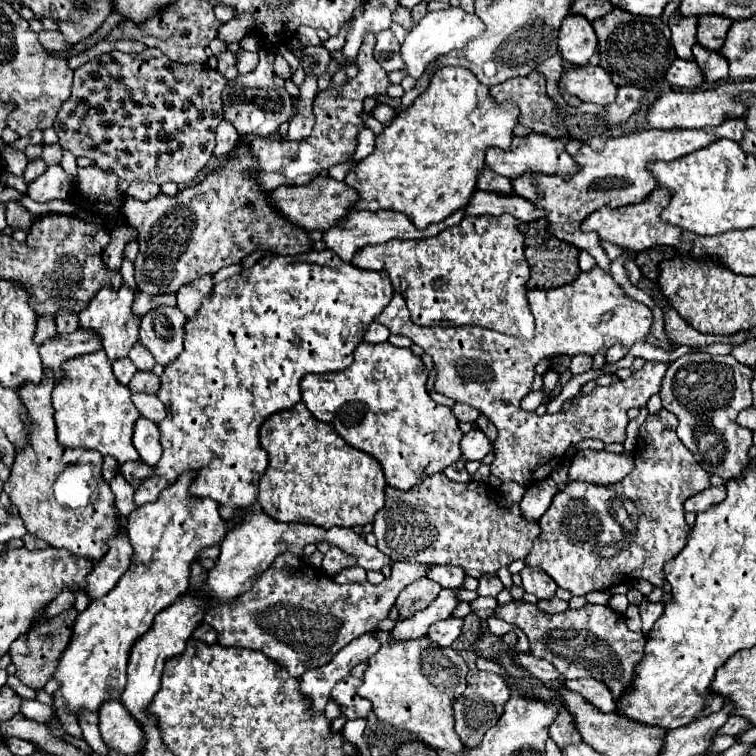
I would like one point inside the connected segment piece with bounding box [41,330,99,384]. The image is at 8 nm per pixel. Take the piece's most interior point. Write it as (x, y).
(63, 347)

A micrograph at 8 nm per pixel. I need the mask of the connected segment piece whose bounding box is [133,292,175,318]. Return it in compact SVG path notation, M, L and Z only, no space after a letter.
M137 292L133 300L133 316L143 318L149 310L159 306L175 306L175 296L143 296L143 292Z

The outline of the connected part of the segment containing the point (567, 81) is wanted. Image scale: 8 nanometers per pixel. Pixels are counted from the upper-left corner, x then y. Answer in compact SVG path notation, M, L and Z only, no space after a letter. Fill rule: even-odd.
M573 66L561 74L559 92L577 96L583 102L593 104L611 104L615 100L617 86L611 82L609 72L601 66Z

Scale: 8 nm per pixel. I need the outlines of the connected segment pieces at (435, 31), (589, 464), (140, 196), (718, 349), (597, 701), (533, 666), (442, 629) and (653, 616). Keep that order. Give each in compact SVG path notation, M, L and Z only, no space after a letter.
M447 8L447 10L439 10L439 12L427 12L425 18L421 18L421 22L407 34L407 38L401 46L401 58L405 62L407 76L419 80L425 66L431 64L431 60L435 60L441 54L449 54L451 50L463 48L463 44L469 38L479 36L479 32L483 32L483 22L475 14L467 14L461 8Z
M579 450L573 460L567 474L567 482L591 482L601 486L611 486L621 482L633 468L633 456L623 454L609 454L605 450L593 452L593 450Z
M135 182L135 184L131 184L129 188L127 188L127 192L125 192L127 196L131 196L131 198L135 198L135 200L141 200L141 202L147 202L147 200L151 200L153 196L157 196L159 194L159 186L157 184L143 184L143 182Z
M716 343L705 347L698 347L701 352L706 352L711 355L726 355L730 354L734 346L730 344Z
M581 678L581 680L567 680L565 686L571 688L573 692L579 692L585 700L589 700L601 712L615 712L617 710L617 702L603 682Z
M513 654L513 658L517 660L519 666L529 670L541 682L551 682L551 680L559 680L561 678L561 674L555 670L555 666L551 662L547 662L547 660L539 660L539 658L531 656L531 654Z
M447 618L447 620L435 622L435 624L431 624L427 638L431 642L437 642L439 646L451 646L457 640L457 636L461 634L461 626L463 626L463 620L459 620L459 618Z
M643 600L641 606L639 606L639 610L641 610L641 620L643 620L643 634L647 638L649 632L651 632L651 628L653 628L653 624L655 624L655 620L659 620L659 616L663 614L663 604L661 602Z

